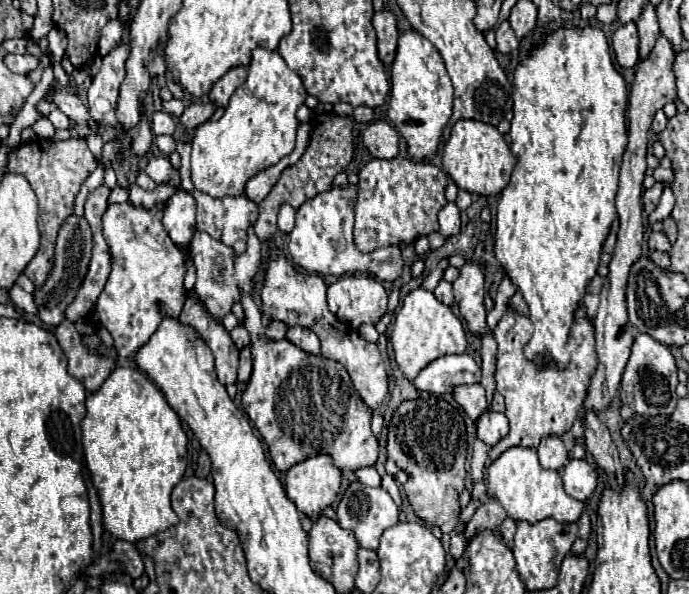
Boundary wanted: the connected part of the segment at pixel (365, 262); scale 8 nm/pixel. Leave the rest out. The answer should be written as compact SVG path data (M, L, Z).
M346 183L342 187L332 187L330 191L320 193L318 197L306 201L296 211L296 227L292 229L288 243L290 255L294 263L298 263L310 273L344 275L344 273L364 271L378 277L380 281L394 281L400 277L404 267L400 245L388 245L372 253L362 253L354 247L352 221L354 221L356 197L358 197L358 187Z

